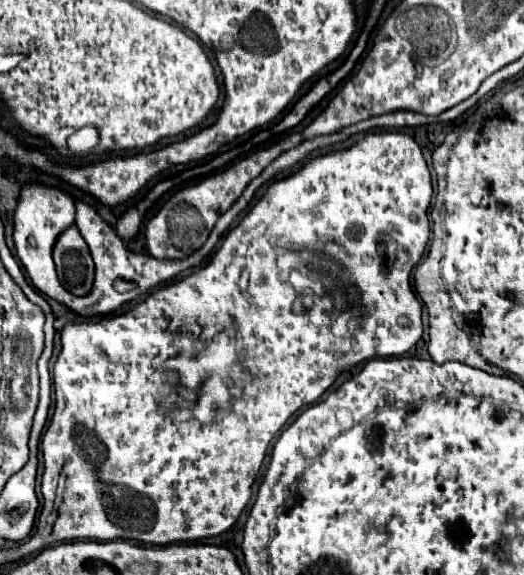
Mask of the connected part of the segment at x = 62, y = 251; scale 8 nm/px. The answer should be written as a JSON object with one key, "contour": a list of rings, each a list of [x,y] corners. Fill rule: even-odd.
{"contour":[[[69,227],[59,235],[53,247],[53,261],[57,275],[67,291],[73,295],[87,295],[93,285],[93,259],[87,243],[77,227]]]}

